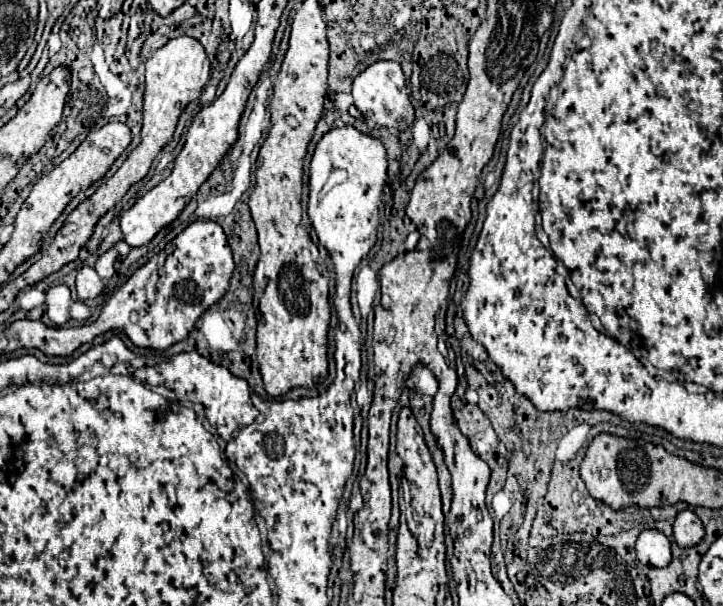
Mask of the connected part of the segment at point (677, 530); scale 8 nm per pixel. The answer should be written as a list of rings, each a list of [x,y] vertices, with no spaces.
[[[685,509],[675,517],[673,537],[675,537],[675,543],[679,547],[693,547],[693,545],[697,545],[701,541],[703,535],[705,535],[703,523],[693,511]]]

